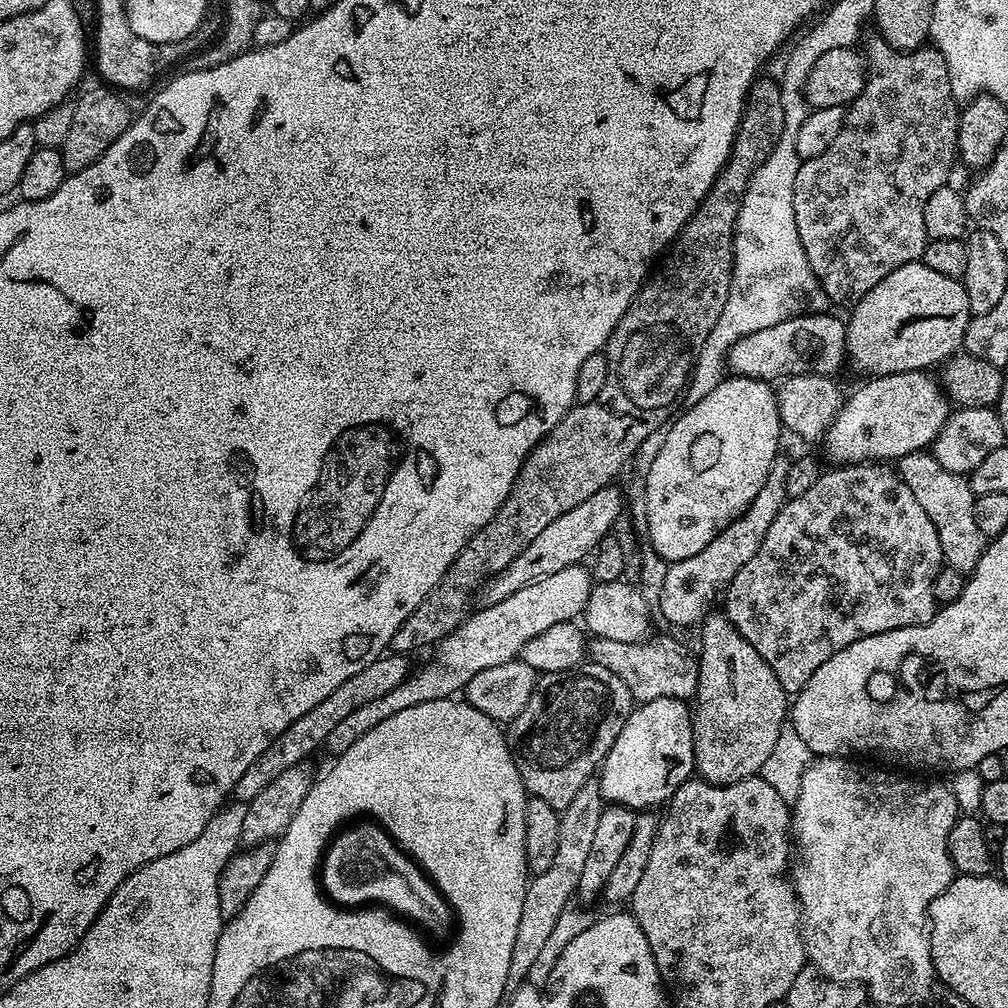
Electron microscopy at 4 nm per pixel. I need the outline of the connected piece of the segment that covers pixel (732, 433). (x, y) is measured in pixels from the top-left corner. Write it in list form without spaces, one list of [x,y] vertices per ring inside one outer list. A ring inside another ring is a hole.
[[[729,375],[727,378],[721,380],[718,386],[714,386],[714,390],[710,390],[710,394],[706,394],[706,398],[702,398],[702,402],[687,405],[683,410],[685,411],[684,413],[681,414],[680,412],[667,425],[666,431],[664,432],[662,450],[658,450],[658,458],[654,458],[654,462],[650,462],[649,473],[646,474],[649,541],[651,541],[657,554],[667,562],[675,562],[682,558],[690,558],[693,554],[698,554],[698,550],[702,550],[705,546],[710,546],[710,542],[714,542],[714,538],[722,530],[726,530],[726,526],[736,523],[736,520],[754,502],[758,490],[762,490],[762,486],[768,480],[770,470],[778,459],[778,453],[776,451],[780,448],[780,432],[782,433],[780,410],[776,405],[776,393],[773,385],[767,380],[755,380],[749,376]]]

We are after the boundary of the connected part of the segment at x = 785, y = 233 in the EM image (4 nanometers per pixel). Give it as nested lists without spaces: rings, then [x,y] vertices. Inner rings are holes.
[[[785,130],[780,141],[770,150],[770,158],[754,170],[738,210],[736,229],[734,230],[734,250],[744,246],[744,336],[754,334],[754,330],[766,330],[778,322],[793,315],[792,303],[799,292],[813,287],[814,277],[806,250],[802,250],[802,238],[798,238],[798,226],[794,222],[794,178],[798,178],[801,158],[796,149],[796,138],[791,131]]]

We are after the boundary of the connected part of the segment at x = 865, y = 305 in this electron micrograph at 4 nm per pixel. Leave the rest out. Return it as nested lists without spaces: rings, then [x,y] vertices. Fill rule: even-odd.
[[[922,262],[898,266],[898,270],[886,274],[851,312],[852,317],[846,320],[846,356],[868,378],[943,365],[949,356],[961,351],[968,321],[973,317],[963,283],[930,270]]]

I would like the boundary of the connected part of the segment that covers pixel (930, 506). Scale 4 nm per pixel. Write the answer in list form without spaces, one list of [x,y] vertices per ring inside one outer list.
[[[928,450],[911,452],[903,456],[898,461],[898,471],[906,482],[906,486],[910,486],[914,498],[918,498],[922,510],[926,510],[930,522],[934,522],[934,530],[938,530],[938,542],[942,542],[945,565],[959,572],[971,574],[982,558],[986,547],[986,537],[982,534],[982,530],[978,530],[978,521],[974,518],[974,502],[977,496],[973,494],[968,484],[968,476],[954,470],[946,470],[946,466],[942,466],[942,462],[938,462],[938,458],[934,458]]]

